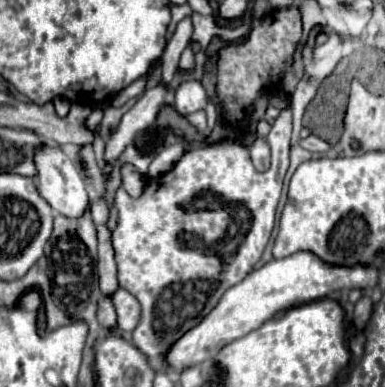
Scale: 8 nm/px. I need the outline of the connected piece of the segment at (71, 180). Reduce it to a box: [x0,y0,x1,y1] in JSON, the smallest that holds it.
[34,143,88,217]

